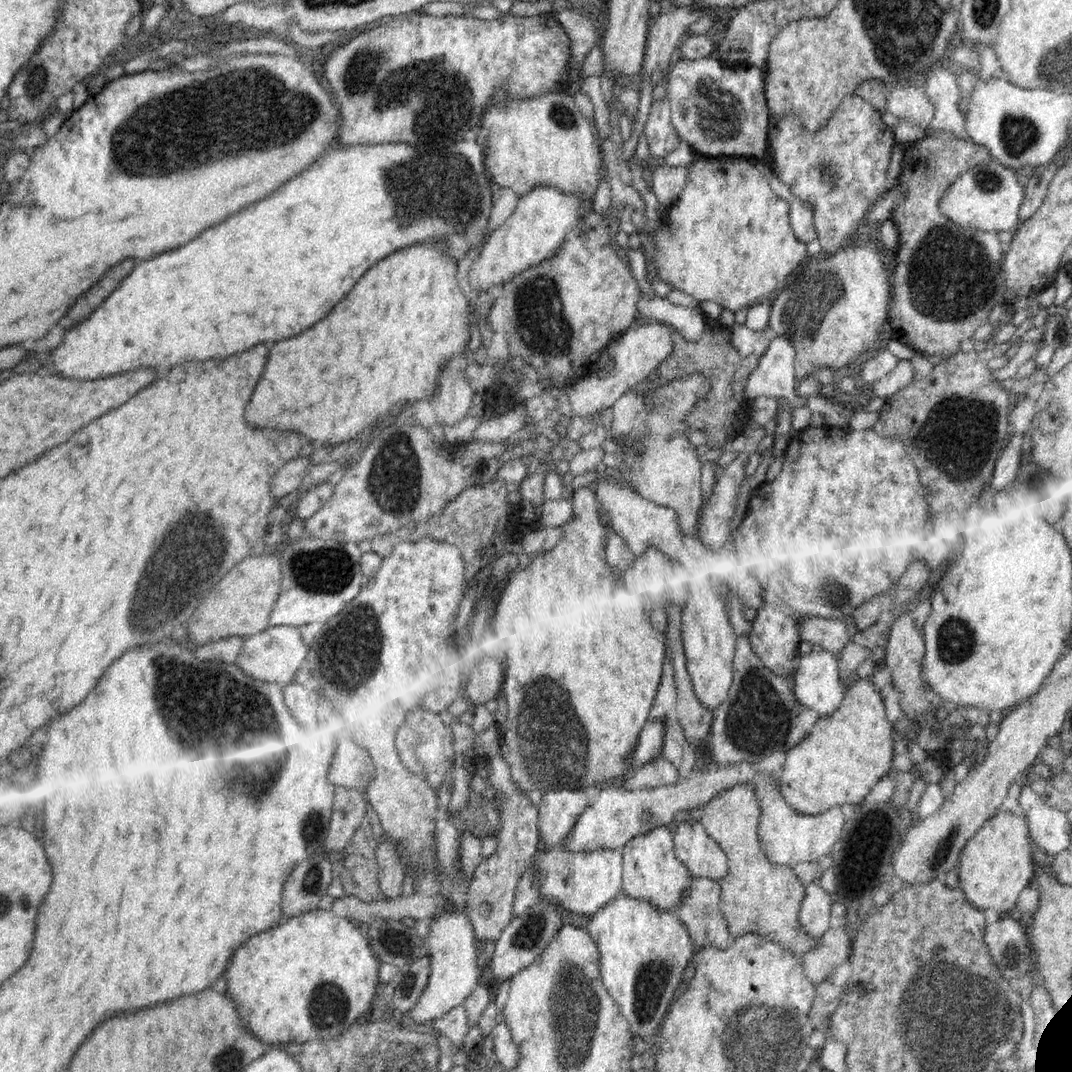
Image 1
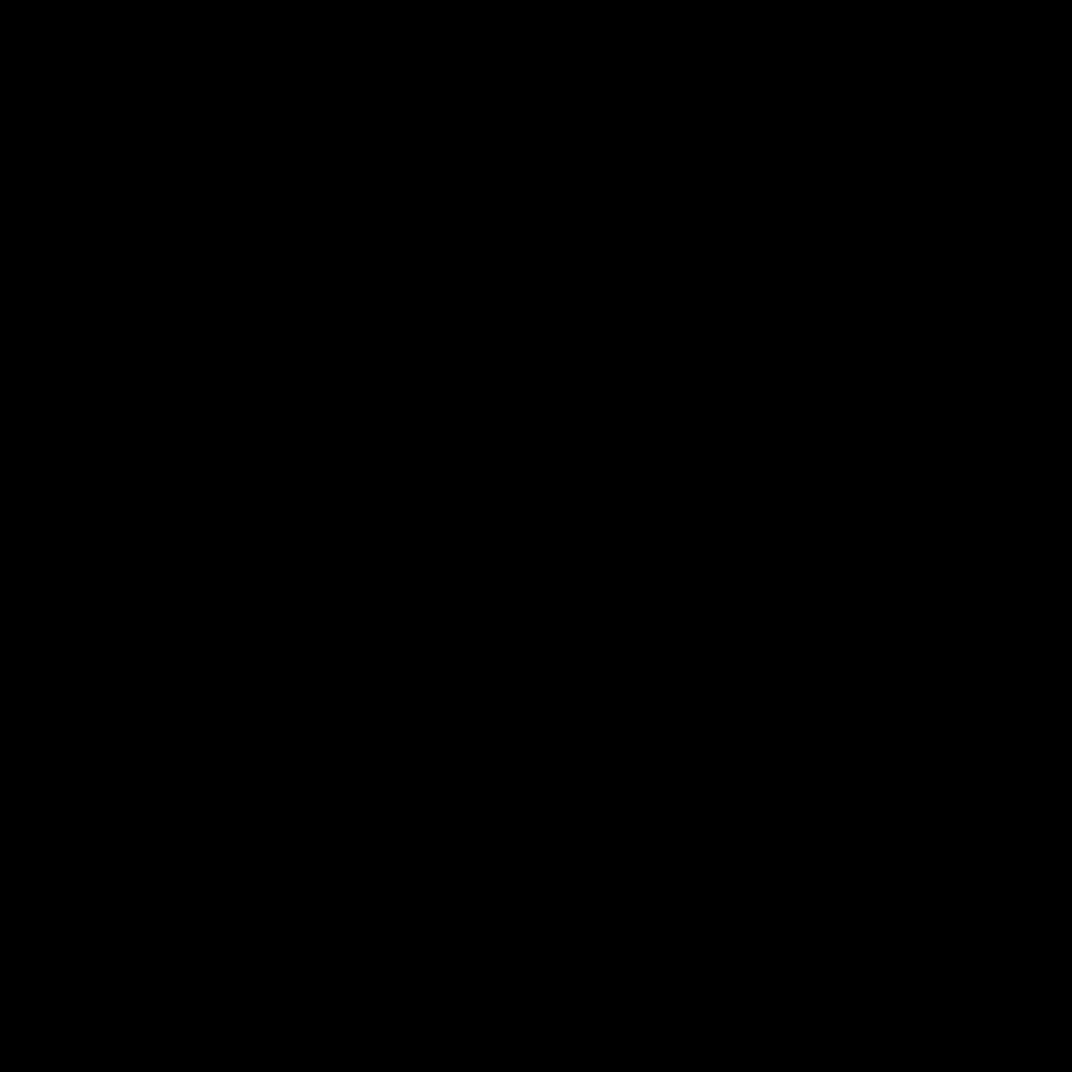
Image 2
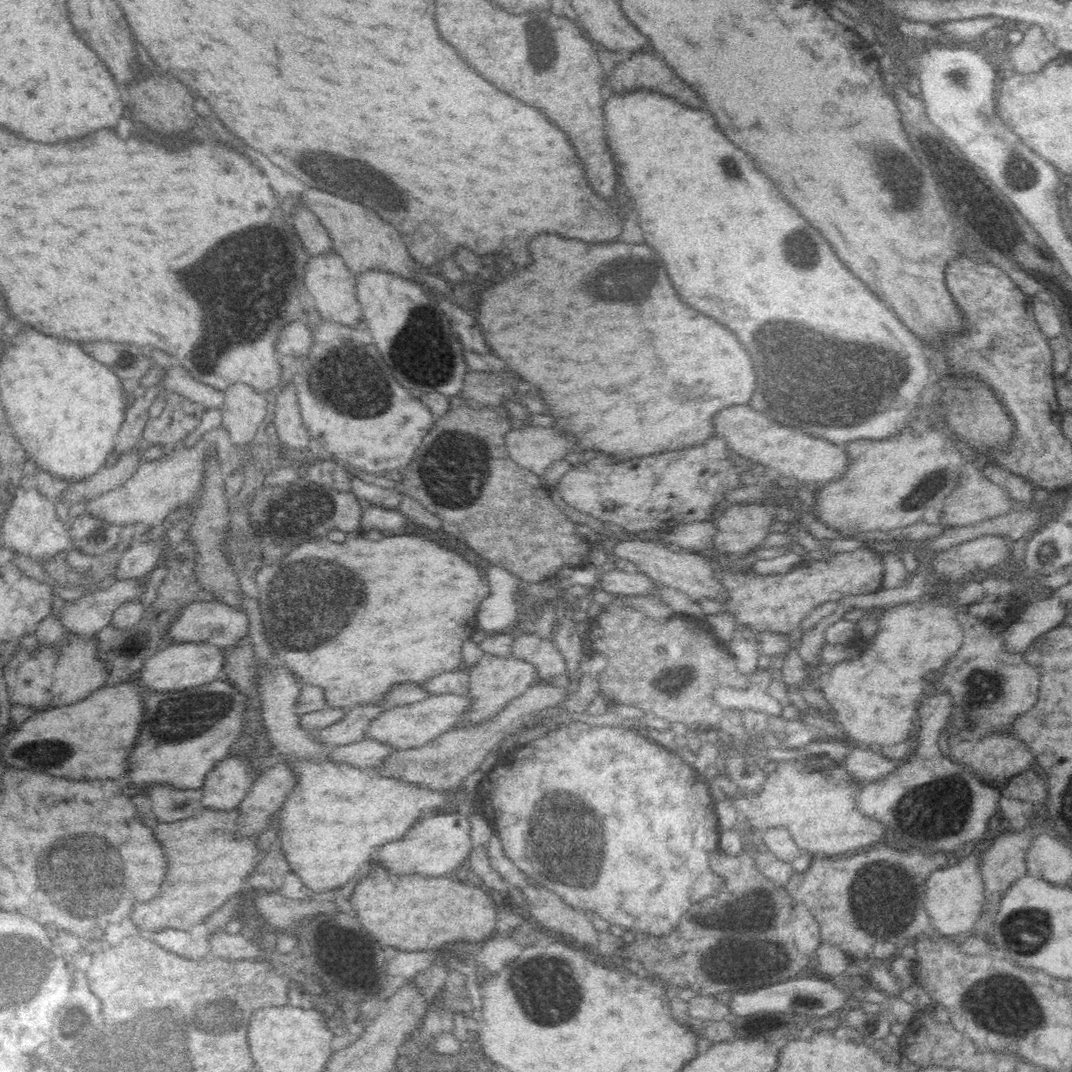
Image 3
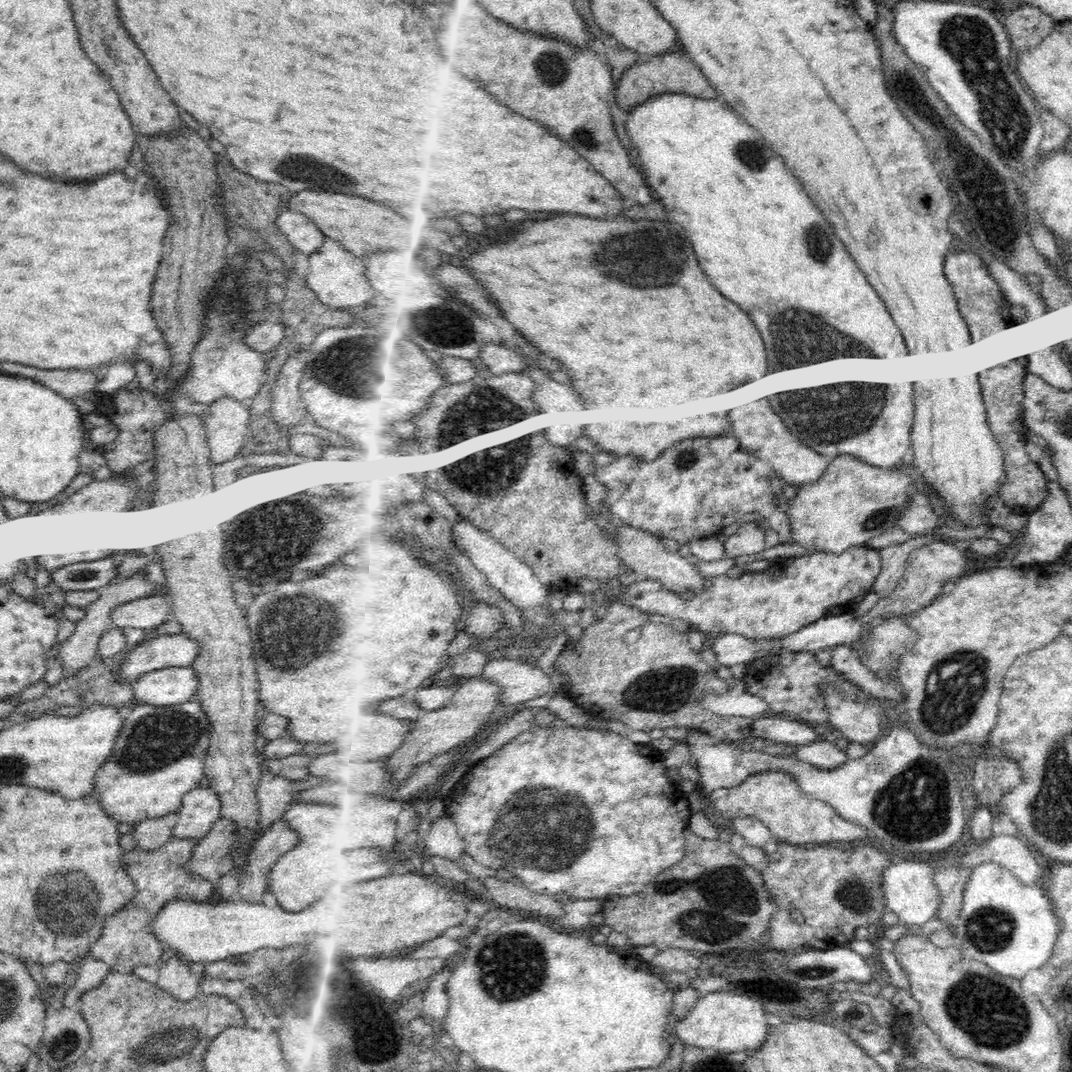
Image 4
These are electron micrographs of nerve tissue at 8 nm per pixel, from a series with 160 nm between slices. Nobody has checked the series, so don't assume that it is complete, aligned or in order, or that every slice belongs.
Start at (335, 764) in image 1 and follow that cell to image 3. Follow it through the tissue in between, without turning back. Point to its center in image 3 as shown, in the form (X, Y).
(244, 410)

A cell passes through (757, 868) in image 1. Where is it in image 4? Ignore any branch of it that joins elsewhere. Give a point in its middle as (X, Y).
(127, 939)

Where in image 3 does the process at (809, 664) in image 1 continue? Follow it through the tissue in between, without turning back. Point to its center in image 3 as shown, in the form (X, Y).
(435, 846)

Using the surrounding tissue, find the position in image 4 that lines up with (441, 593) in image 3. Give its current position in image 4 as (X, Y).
(444, 600)

